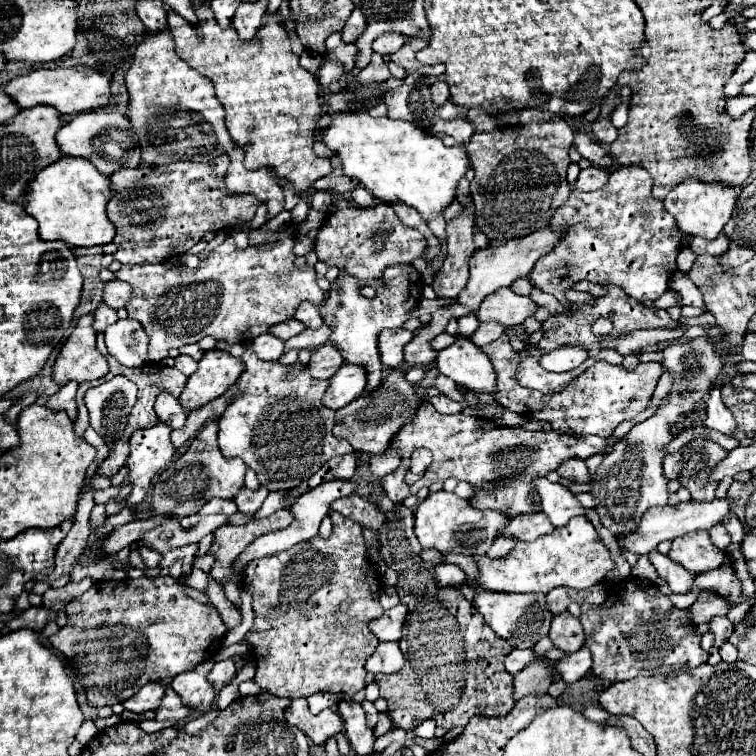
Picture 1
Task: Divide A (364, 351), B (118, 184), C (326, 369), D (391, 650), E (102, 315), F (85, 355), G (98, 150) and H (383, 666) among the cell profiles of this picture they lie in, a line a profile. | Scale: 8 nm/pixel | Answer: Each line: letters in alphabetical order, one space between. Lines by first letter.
A
B
C
D H
E
F
G

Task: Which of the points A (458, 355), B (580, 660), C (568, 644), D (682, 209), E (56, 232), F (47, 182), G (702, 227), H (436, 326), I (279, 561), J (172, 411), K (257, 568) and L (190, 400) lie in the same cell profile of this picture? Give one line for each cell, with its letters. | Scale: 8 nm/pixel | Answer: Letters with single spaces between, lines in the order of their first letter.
A
B
C
D G
E F
H
I K
J
L

